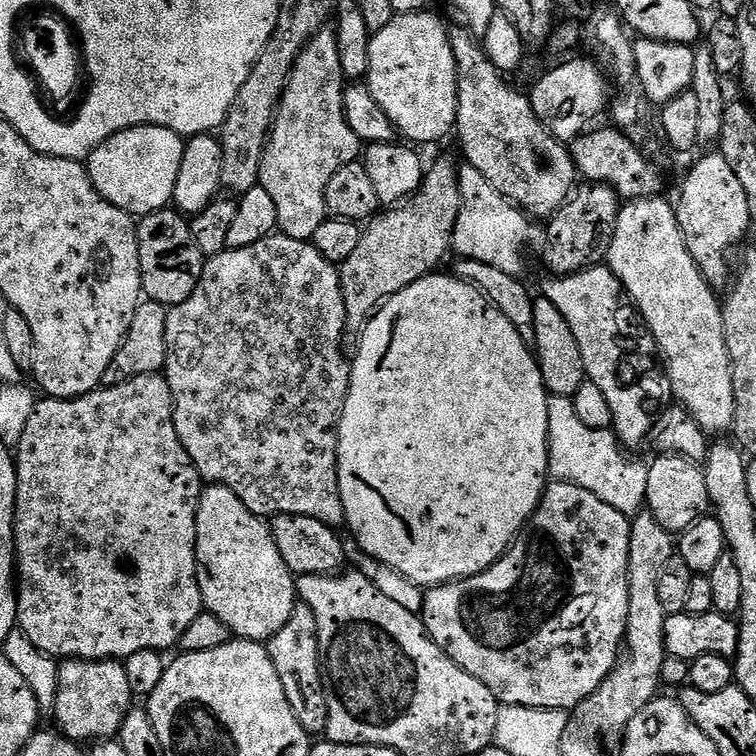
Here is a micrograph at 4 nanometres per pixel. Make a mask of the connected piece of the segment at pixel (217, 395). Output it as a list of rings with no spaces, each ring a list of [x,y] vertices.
[[[273,234],[262,238],[262,242],[254,242],[254,246],[246,246],[245,248],[228,248],[220,252],[216,256],[211,257],[205,263],[204,273],[198,282],[198,286],[194,290],[194,294],[190,294],[190,298],[186,298],[186,302],[175,305],[168,313],[168,321],[166,322],[166,342],[168,343],[168,362],[164,365],[162,372],[168,381],[170,390],[172,391],[172,405],[174,406],[174,426],[178,430],[178,438],[182,442],[182,446],[186,450],[186,454],[190,454],[190,458],[194,462],[194,466],[198,470],[201,481],[207,482],[209,485],[221,484],[224,488],[234,490],[234,494],[238,494],[238,498],[245,506],[261,518],[271,518],[281,516],[282,514],[294,514],[295,516],[305,516],[306,518],[318,518],[318,522],[326,522],[326,526],[339,529],[344,524],[344,507],[342,506],[342,494],[338,490],[338,438],[340,437],[340,416],[344,413],[344,403],[346,402],[346,394],[350,386],[350,378],[352,377],[352,366],[349,357],[344,357],[344,327],[350,323],[348,315],[348,307],[344,301],[344,284],[338,273],[337,265],[332,264],[326,258],[322,258],[322,254],[318,254],[318,250],[312,243],[306,240],[295,240],[283,234]]]

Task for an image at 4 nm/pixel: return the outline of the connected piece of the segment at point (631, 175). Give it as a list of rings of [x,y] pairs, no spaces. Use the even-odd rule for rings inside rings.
[[[615,126],[600,128],[597,132],[585,131],[570,144],[572,161],[576,164],[576,171],[585,181],[594,184],[606,183],[625,201],[641,200],[647,196],[660,196],[663,193],[664,180],[660,172],[652,168],[650,161],[643,152],[636,148],[627,131]],[[604,152],[612,152],[608,156],[608,165],[604,168]],[[604,172],[608,177],[604,177]]]

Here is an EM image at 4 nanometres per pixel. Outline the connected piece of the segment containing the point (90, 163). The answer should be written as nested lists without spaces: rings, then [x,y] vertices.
[[[147,124],[127,128],[102,142],[88,156],[86,167],[98,194],[134,218],[143,218],[172,204],[178,166],[182,166],[185,137],[174,130]]]

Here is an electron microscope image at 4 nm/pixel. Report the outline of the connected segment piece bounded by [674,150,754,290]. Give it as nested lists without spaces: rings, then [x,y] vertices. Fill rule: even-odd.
[[[719,150],[709,152],[712,153],[702,157],[689,170],[680,188],[680,201],[675,201],[674,207],[690,258],[694,258],[698,270],[702,270],[713,289],[720,290],[730,280],[728,251],[747,234],[752,224],[754,206],[746,198],[746,190],[742,182],[738,182],[738,174],[730,170],[730,162],[726,162]]]

